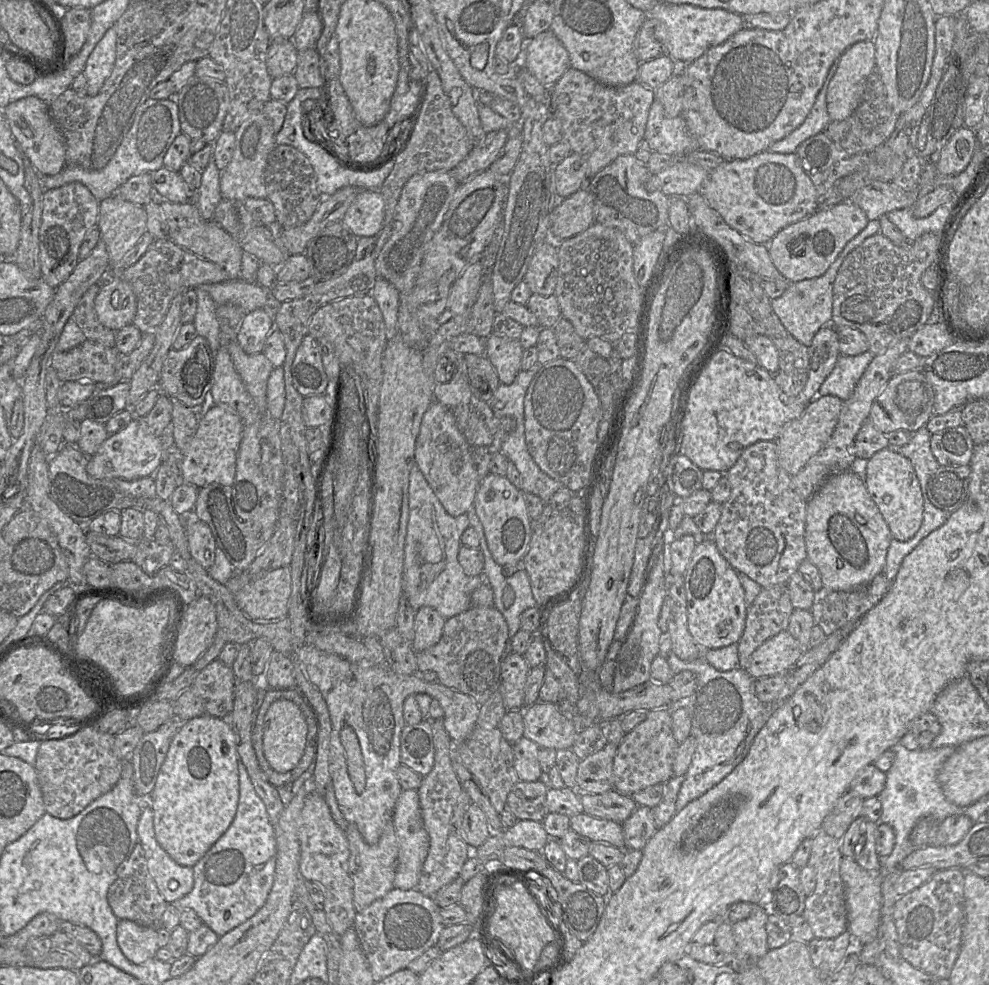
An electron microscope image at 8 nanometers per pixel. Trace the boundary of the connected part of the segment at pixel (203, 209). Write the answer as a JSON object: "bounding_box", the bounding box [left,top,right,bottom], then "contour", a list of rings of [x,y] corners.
{"bounding_box":[191,155,223,221],"contour":[[[213,155],[202,172],[201,186],[195,196],[192,193],[191,201],[196,204],[202,217],[208,221],[213,220],[214,211],[223,198],[220,192],[220,175],[221,171],[216,166]]]}

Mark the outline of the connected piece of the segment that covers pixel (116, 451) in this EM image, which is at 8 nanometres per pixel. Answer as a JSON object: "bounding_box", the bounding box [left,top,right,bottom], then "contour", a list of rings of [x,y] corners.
{"bounding_box":[86,417,162,480],"contour":[[[134,417],[125,428],[107,437],[97,452],[89,457],[86,470],[97,479],[136,480],[153,476],[162,462],[162,456],[160,437],[148,433],[140,419]]]}

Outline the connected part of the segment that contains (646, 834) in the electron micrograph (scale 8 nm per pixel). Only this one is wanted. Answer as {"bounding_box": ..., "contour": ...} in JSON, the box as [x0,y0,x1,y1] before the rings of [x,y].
{"bounding_box":[623,806,655,850],"contour":[[[638,806],[623,823],[626,849],[642,850],[655,834],[654,812],[647,806]]]}

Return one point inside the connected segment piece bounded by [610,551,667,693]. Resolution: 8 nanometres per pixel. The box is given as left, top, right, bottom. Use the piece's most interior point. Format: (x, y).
(642, 644)

